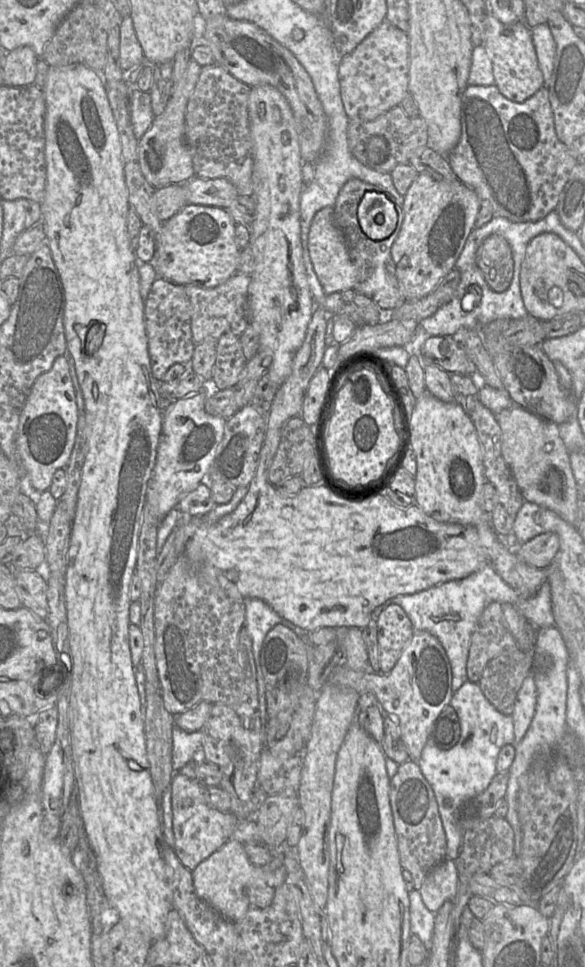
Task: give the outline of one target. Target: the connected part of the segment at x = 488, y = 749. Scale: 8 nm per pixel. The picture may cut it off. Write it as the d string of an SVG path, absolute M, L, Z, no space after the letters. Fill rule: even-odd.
M532 674L523 681L511 715L497 710L484 696L477 682L466 680L450 701L461 723L459 741L450 749L441 749L433 738L428 738L418 764L438 803L446 834L448 858L455 860L462 848L463 830L458 823L459 808L469 799L482 793L498 773L496 763L501 748L510 743L518 744L523 739L535 714L536 701L537 690ZM445 798L451 800L450 806L445 806Z

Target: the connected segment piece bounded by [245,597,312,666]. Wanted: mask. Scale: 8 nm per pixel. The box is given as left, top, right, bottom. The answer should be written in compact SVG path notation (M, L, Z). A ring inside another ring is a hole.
M247 597L245 598L245 606L245 626L251 636L253 656L256 666L258 666L258 662L260 663L260 651L264 638L269 630L277 624L281 623L292 629L298 636L305 637L306 641L311 646L309 642L309 634L312 632L307 632L303 628L280 616L263 600Z

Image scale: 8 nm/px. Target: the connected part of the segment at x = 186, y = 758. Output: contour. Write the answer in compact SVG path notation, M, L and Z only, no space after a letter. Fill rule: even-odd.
M174 725L172 738L172 765L174 772L180 772L191 779L196 779L195 771L187 767L186 764L195 761L195 759L205 759L201 757L204 731L186 732Z

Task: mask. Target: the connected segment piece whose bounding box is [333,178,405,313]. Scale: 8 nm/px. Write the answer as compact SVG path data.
M352 178L341 188L334 204L333 218L336 226L342 232L349 249L350 257L357 269L356 292L366 295L385 313L389 313L401 305L405 299L400 291L395 274L395 266L391 258L391 247L398 237L404 219L402 206L396 205L395 199L388 193L386 196L395 204L397 212L397 225L394 232L386 239L374 241L369 239L362 231L357 217L357 208L368 191L383 192L379 187L366 183L360 179Z

